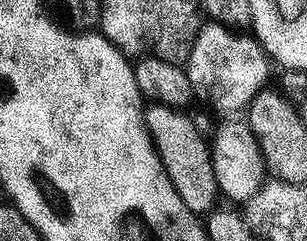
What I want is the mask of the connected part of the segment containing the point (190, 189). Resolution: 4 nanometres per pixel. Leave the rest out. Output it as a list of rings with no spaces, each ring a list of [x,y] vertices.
[[[152,105],[144,112],[144,122],[148,124],[152,144],[160,155],[164,172],[170,177],[174,189],[178,189],[178,197],[182,197],[182,201],[186,201],[192,211],[211,212],[217,206],[216,199],[218,200],[212,153],[209,140],[200,136],[195,121],[183,110]]]

